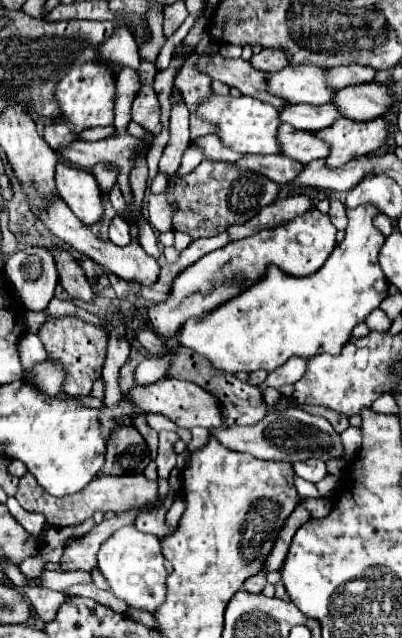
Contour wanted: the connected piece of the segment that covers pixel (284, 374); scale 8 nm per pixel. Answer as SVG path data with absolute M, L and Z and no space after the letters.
M290 359L290 363L284 363L282 367L274 369L268 379L264 383L258 385L260 393L264 393L268 387L274 387L274 389L280 389L282 385L288 385L288 383L296 383L304 371L306 371L306 359Z

